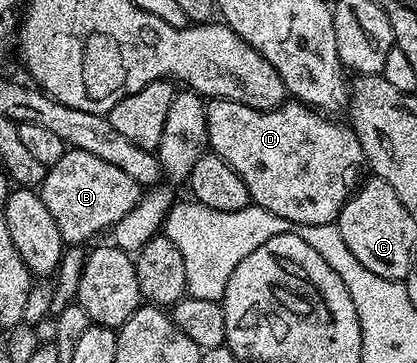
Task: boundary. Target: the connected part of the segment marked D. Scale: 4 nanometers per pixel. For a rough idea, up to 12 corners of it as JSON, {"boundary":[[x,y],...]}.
{"boundary":[[292,98],[207,105],[251,203],[334,224],[366,168],[347,123]]}

